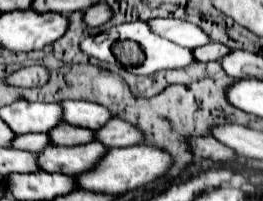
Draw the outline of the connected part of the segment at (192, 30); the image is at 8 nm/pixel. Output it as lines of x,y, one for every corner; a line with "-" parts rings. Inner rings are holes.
156,18
156,20
150,20
150,26
162,38
168,38
180,46
186,46
186,48
200,48
200,46
212,42
204,30
200,30
196,24
186,22
186,20

